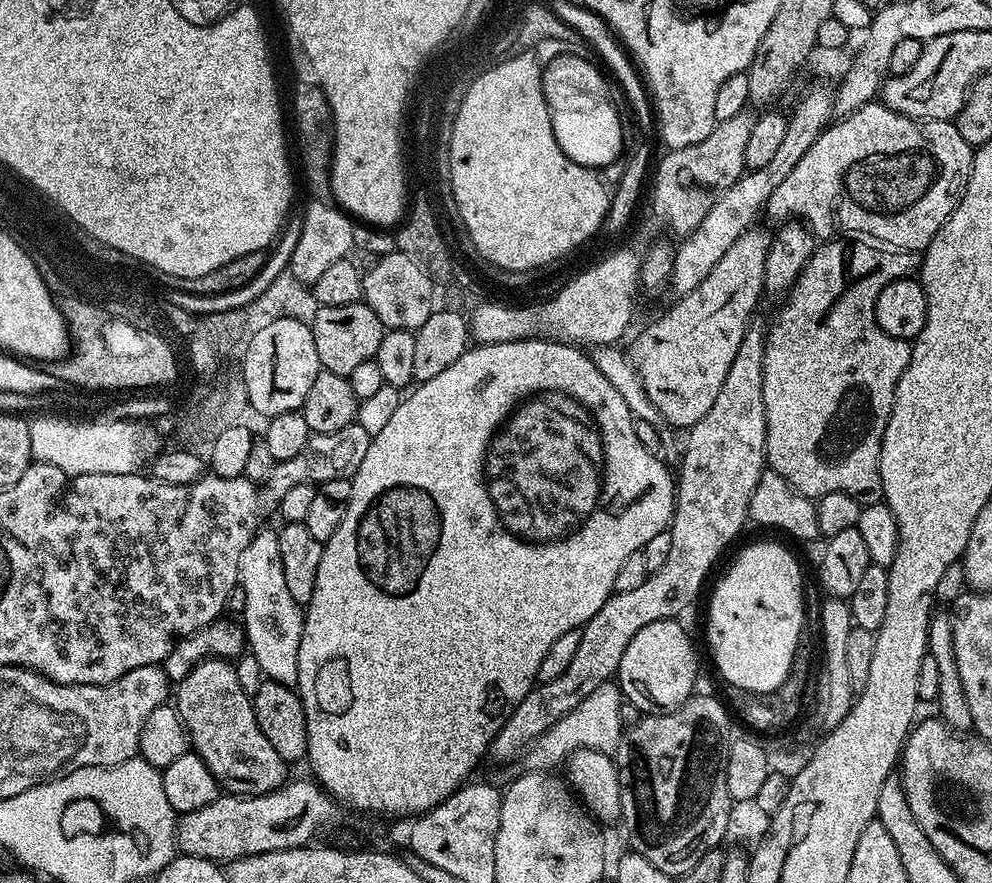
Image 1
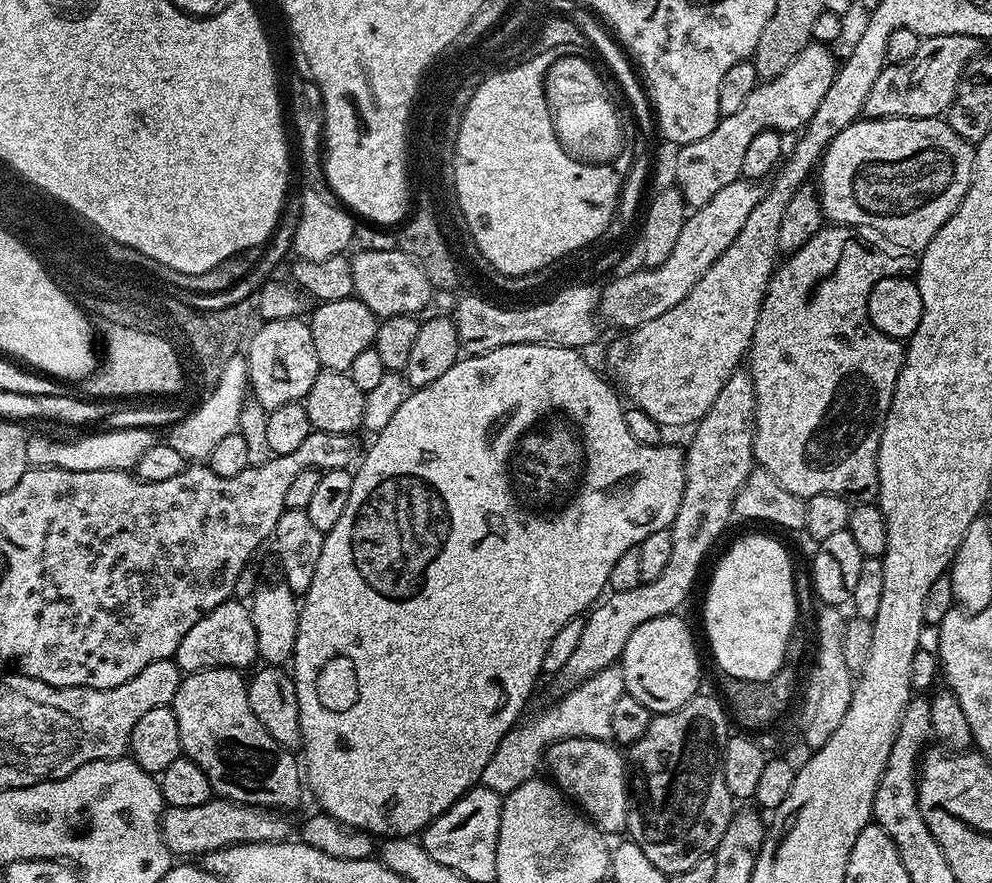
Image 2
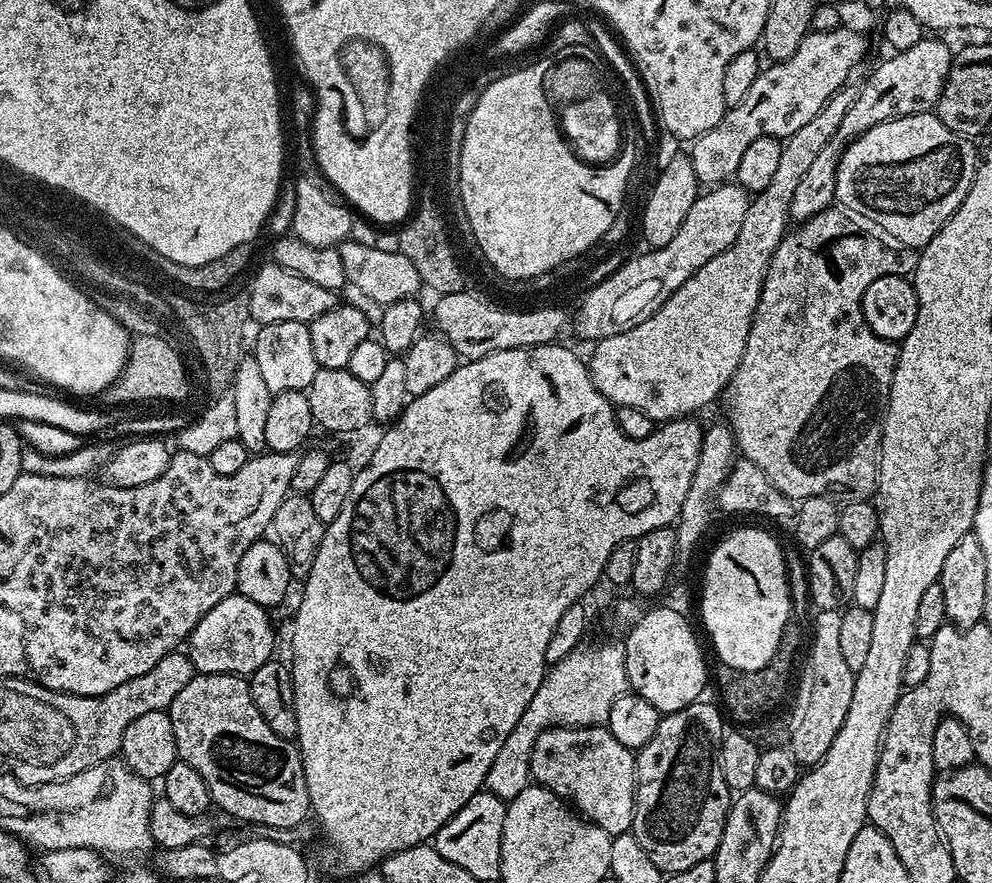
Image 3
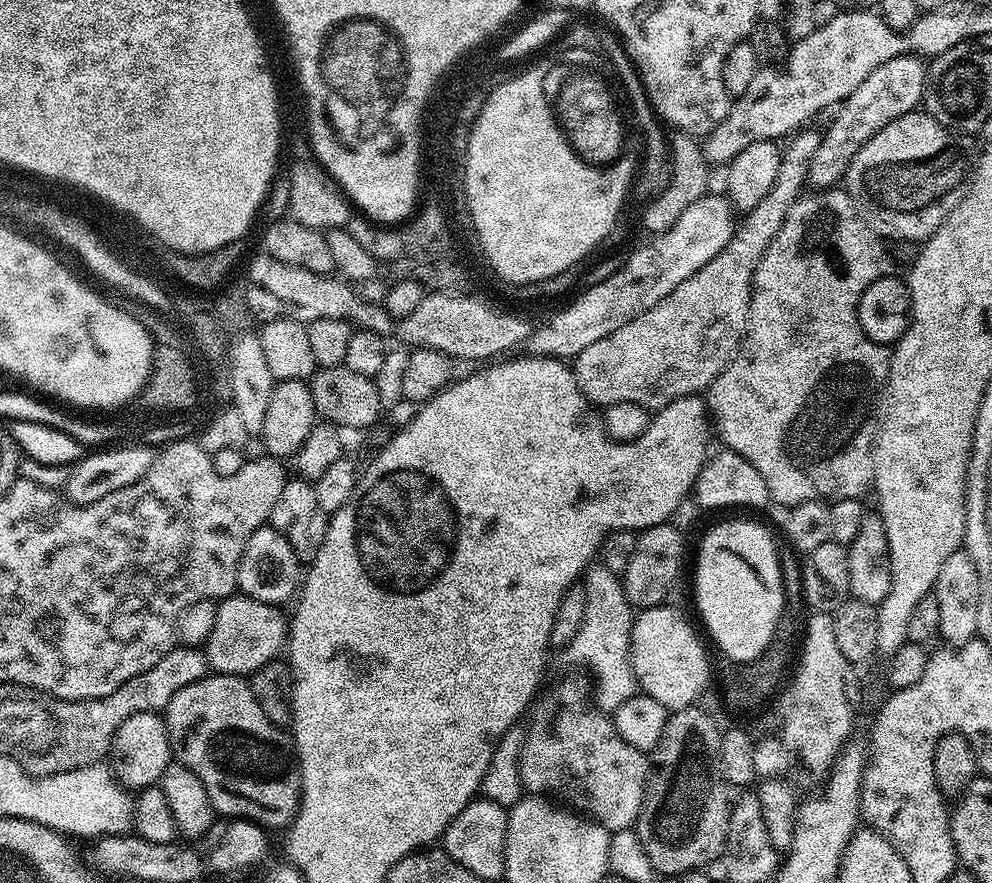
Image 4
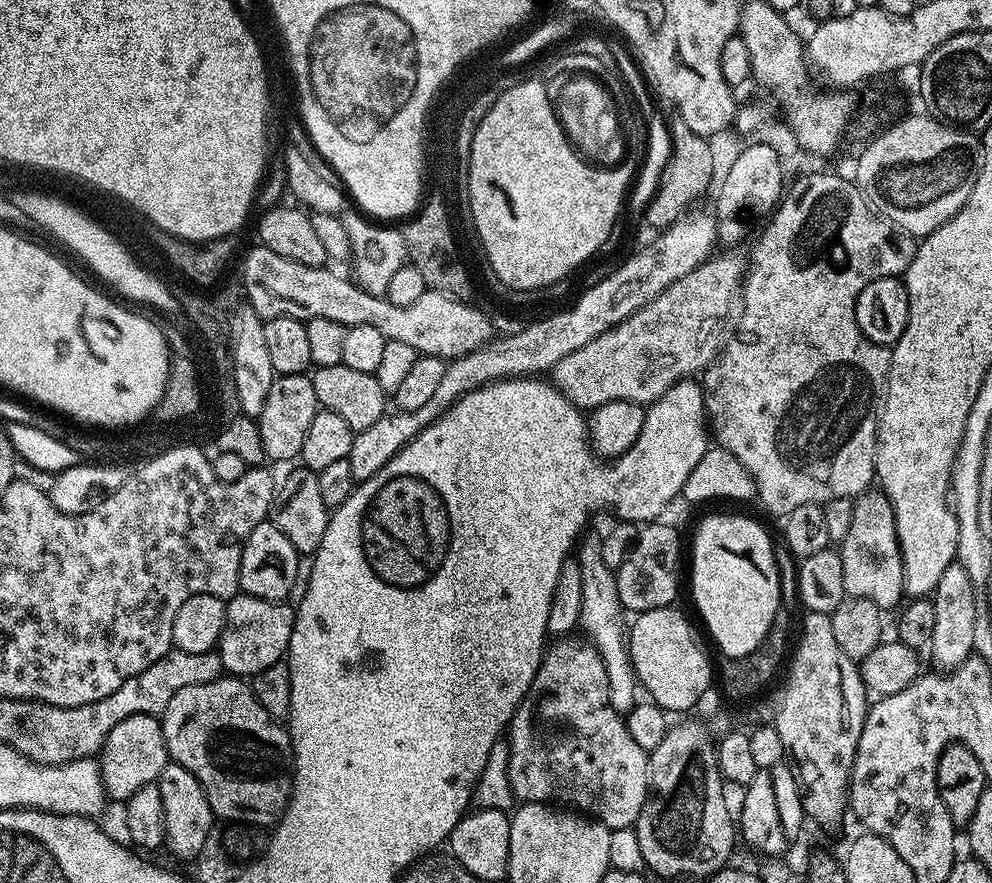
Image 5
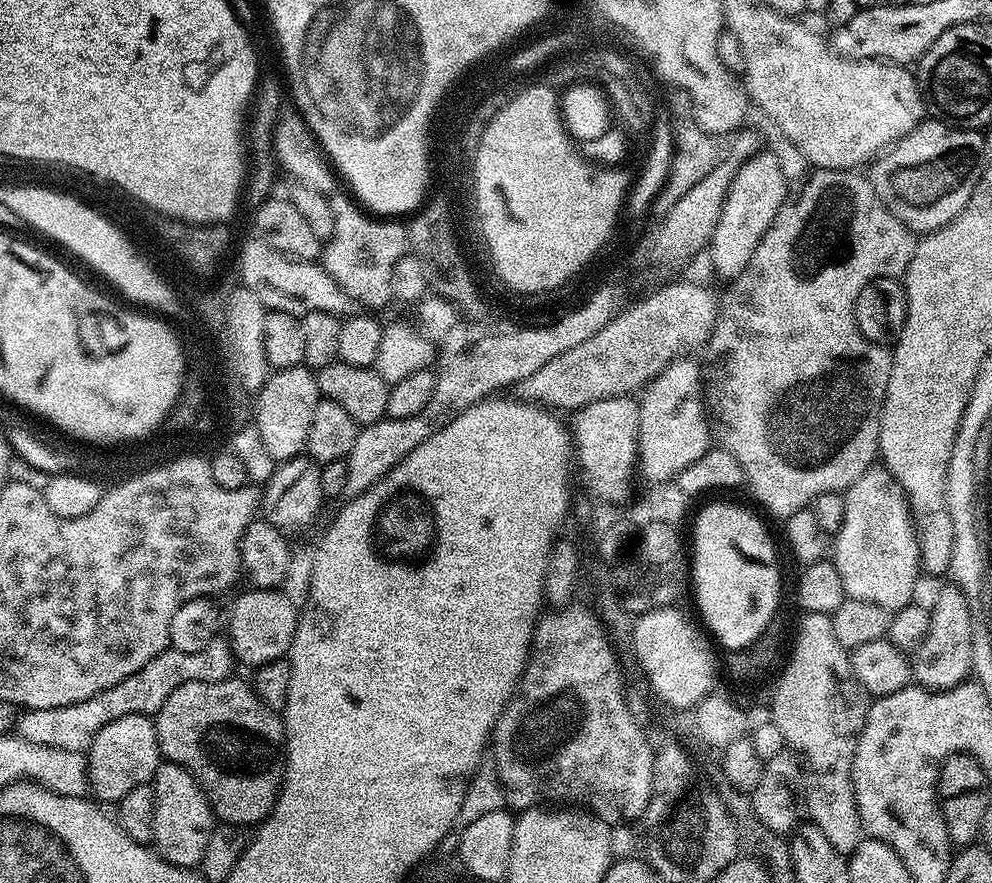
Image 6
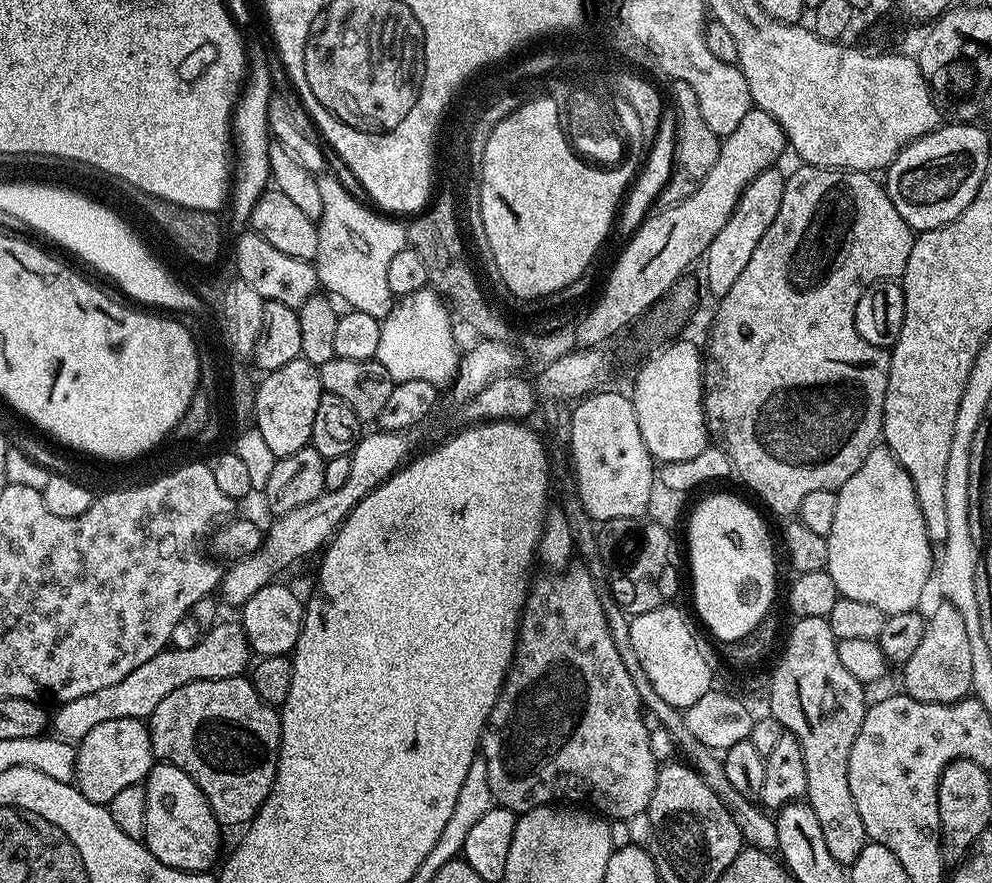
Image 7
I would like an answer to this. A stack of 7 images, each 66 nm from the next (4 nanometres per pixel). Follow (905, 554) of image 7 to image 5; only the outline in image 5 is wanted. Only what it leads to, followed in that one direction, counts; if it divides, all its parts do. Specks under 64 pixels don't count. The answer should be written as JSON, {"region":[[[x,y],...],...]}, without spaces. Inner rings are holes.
{"region":[[[869,490],[864,495],[855,497],[854,519],[850,522],[850,531],[839,545],[838,551],[842,558],[844,590],[848,596],[866,598],[881,610],[889,610],[896,603],[901,603],[900,596],[905,595],[902,554],[894,510],[883,492]]]}

